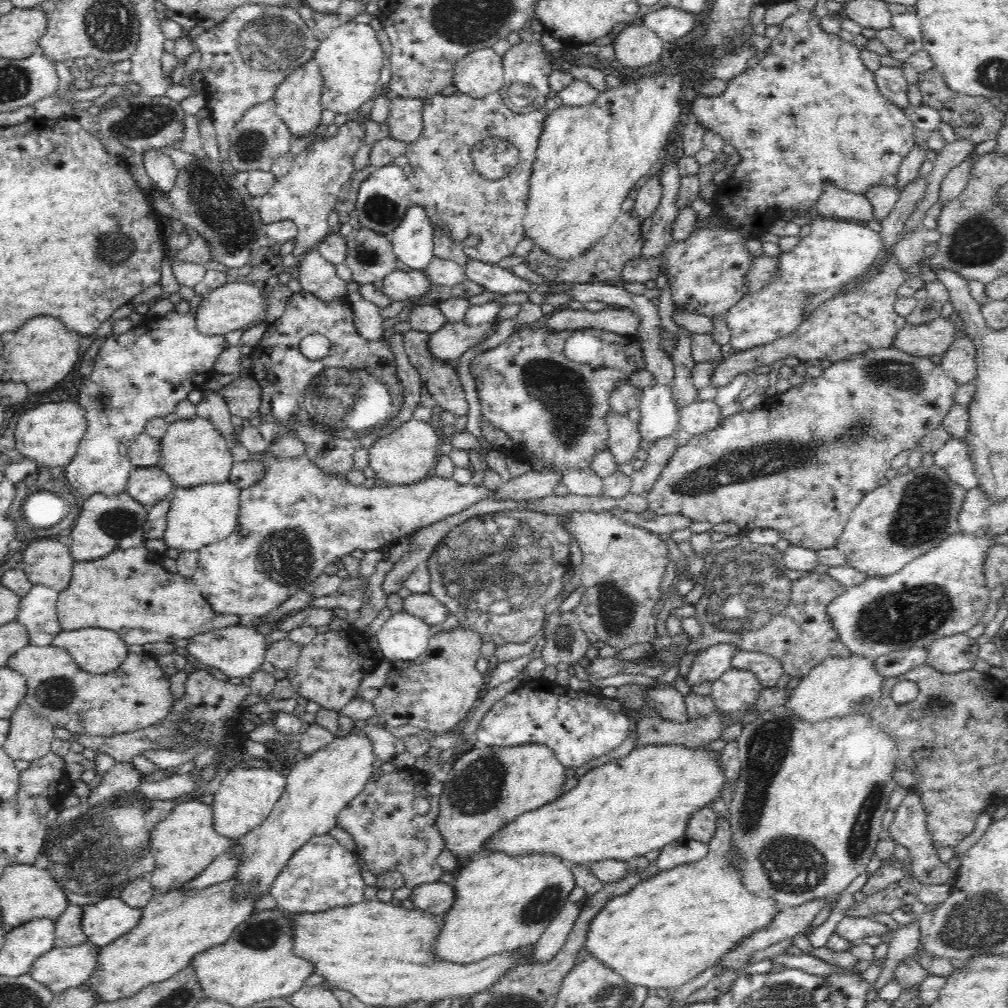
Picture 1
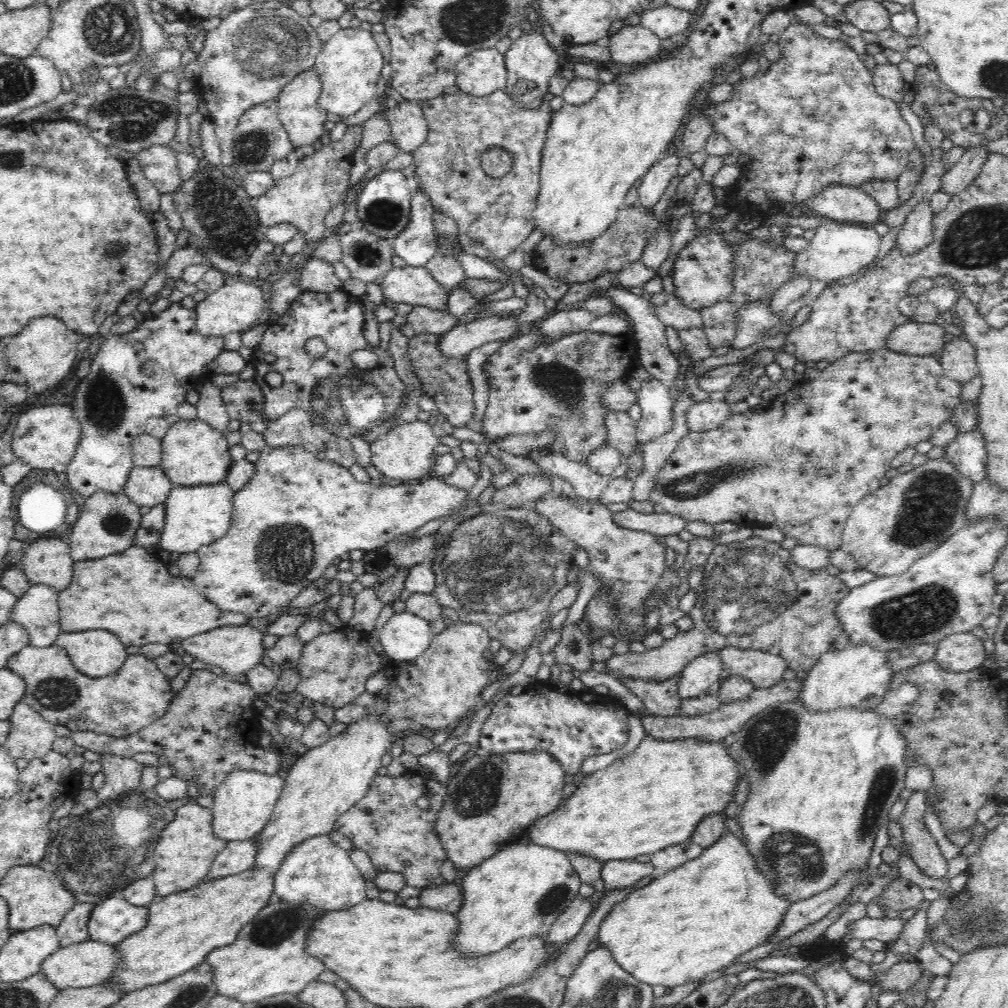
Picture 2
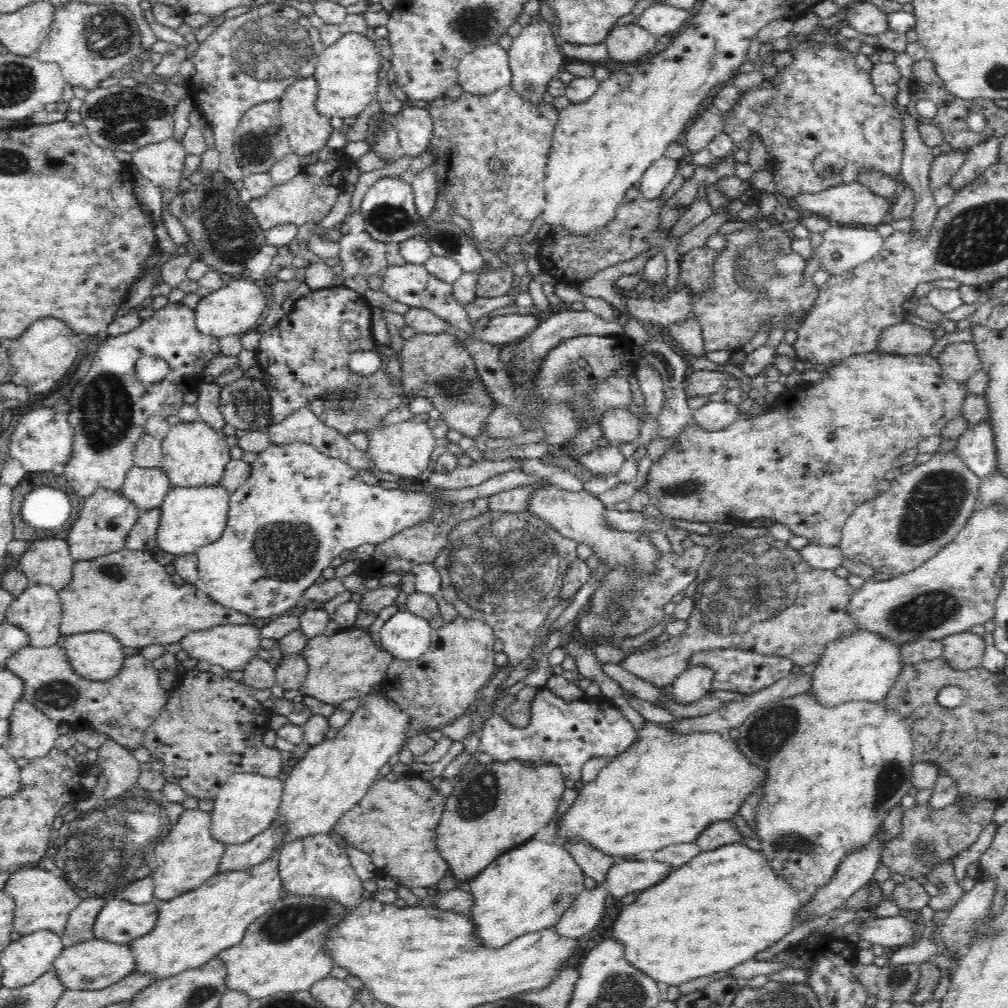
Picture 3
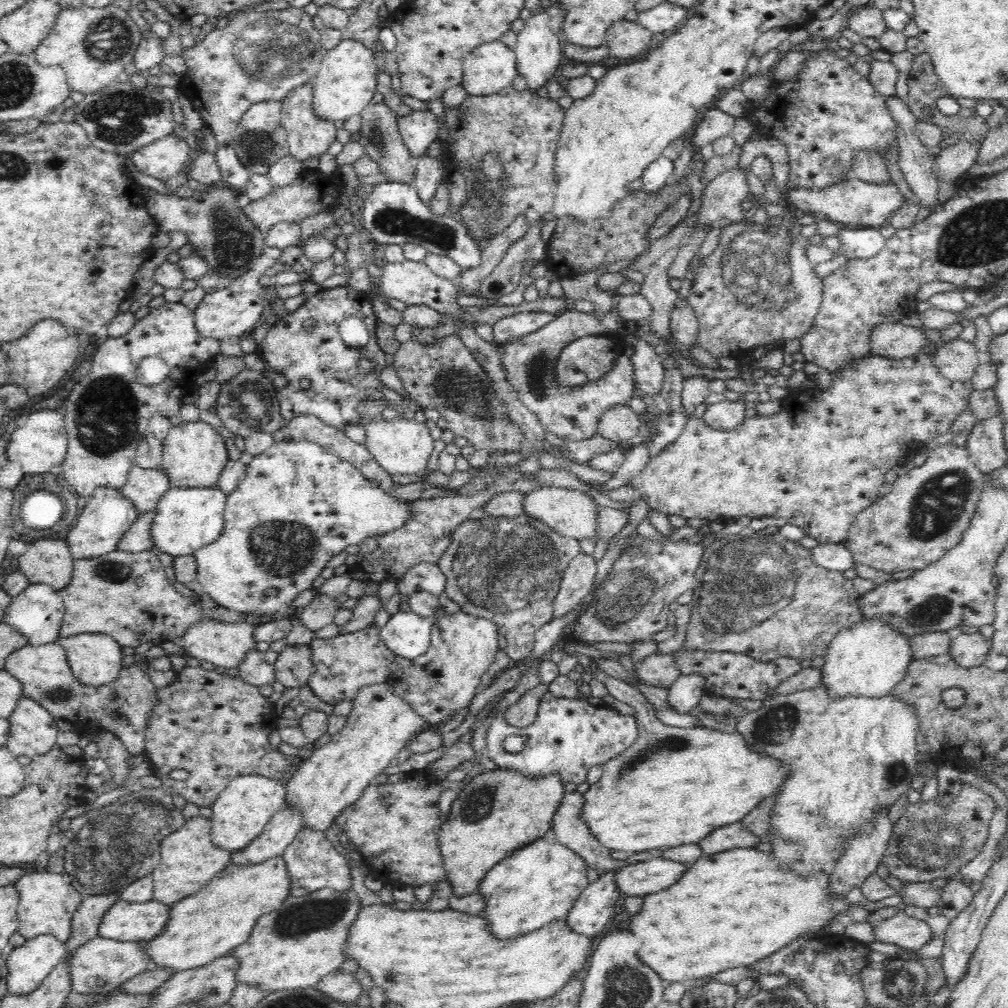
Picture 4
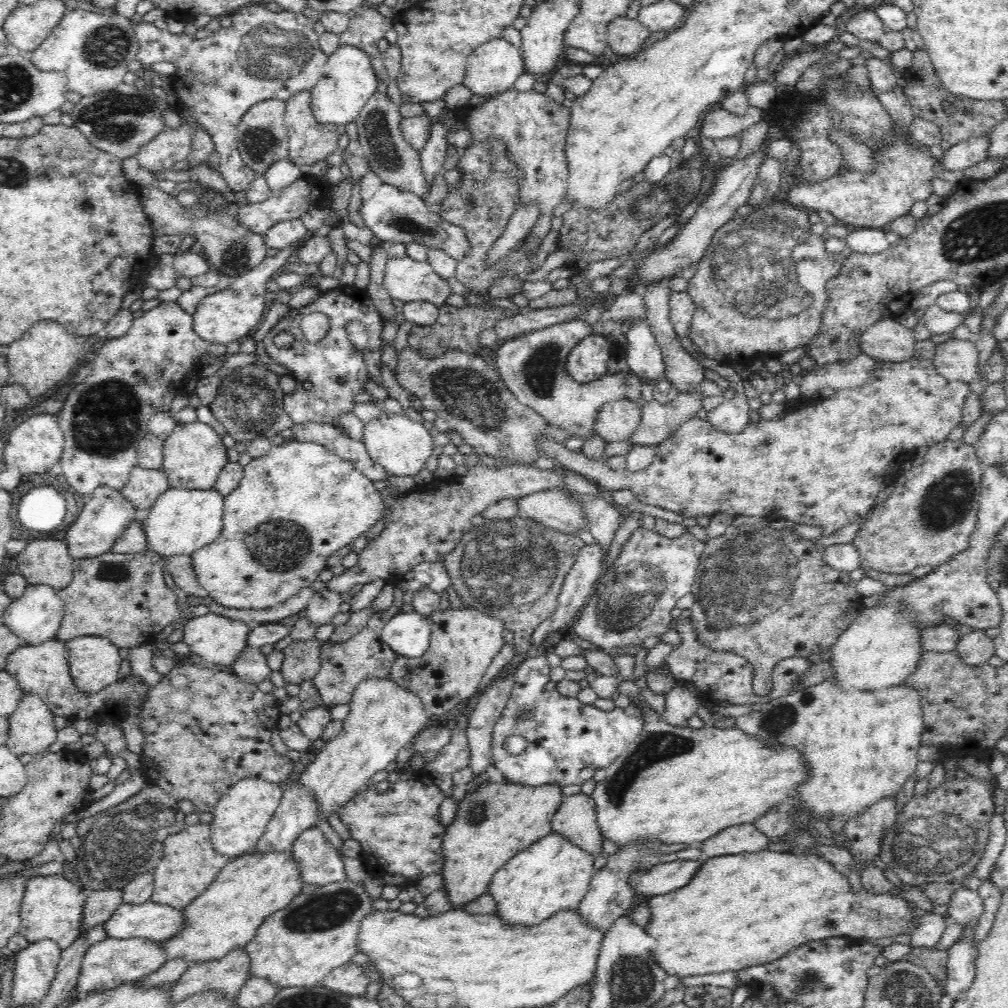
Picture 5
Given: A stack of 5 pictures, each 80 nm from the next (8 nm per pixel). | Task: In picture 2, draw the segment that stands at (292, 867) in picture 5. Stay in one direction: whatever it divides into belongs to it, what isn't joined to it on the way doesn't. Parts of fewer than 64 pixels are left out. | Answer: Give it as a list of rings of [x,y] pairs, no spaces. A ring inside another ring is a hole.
[[[250,869],[240,874],[218,878],[218,880],[208,880],[208,882],[202,882],[168,896],[157,894],[147,906],[148,924],[140,932],[136,932],[114,945],[121,959],[115,968],[115,973],[109,976],[105,984],[115,984],[117,990],[129,993],[132,990],[140,990],[146,986],[166,982],[205,962],[208,953],[212,952],[213,948],[232,944],[236,940],[238,932],[246,924],[252,922],[255,916],[258,916],[259,910],[271,904],[269,899],[274,892],[274,879],[275,877],[268,871]]]

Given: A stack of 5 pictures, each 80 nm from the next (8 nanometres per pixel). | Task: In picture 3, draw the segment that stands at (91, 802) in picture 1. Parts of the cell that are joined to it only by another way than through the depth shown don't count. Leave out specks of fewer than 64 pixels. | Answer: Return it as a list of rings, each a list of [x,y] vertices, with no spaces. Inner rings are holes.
[[[108,738],[97,750],[96,765],[107,778],[104,799],[112,799],[126,793],[140,776],[140,763],[128,748]]]

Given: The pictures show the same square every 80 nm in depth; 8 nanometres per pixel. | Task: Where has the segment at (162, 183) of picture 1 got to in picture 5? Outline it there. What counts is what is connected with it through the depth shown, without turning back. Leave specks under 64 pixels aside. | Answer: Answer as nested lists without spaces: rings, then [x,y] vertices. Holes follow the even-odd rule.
[[[265,2],[252,4],[237,9],[231,14],[232,24],[228,28],[221,27],[217,32],[201,39],[188,35],[174,35],[170,31],[160,30],[154,23],[136,25],[136,38],[139,49],[136,60],[145,71],[148,66],[158,62],[172,62],[176,71],[170,77],[172,93],[177,97],[178,115],[182,117],[180,127],[164,128],[160,134],[135,154],[140,166],[150,172],[166,172],[180,160],[187,158],[191,152],[192,131],[196,127],[204,129],[212,137],[216,152],[220,155],[219,171],[234,195],[241,190],[247,190],[257,173],[248,168],[242,160],[237,139],[237,126],[245,113],[255,104],[265,100],[278,99],[287,101],[299,90],[311,90],[320,78],[321,69],[328,56],[322,52],[319,45],[319,34],[314,31],[314,21],[305,12],[270,11]],[[184,114],[189,114],[191,120],[186,123]]]

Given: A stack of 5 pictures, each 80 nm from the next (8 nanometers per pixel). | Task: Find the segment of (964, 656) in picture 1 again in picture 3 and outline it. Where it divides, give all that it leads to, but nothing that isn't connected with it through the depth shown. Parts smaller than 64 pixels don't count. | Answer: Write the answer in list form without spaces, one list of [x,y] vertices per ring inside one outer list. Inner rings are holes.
[[[969,630],[944,637],[942,658],[956,670],[980,667],[986,650],[986,636]]]

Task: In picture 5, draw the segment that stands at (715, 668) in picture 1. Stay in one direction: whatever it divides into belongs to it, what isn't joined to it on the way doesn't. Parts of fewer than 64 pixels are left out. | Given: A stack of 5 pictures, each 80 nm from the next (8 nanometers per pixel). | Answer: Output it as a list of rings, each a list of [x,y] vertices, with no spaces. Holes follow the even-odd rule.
[[[678,681],[665,694],[665,712],[661,718],[670,725],[688,727],[687,720],[694,716],[702,705],[702,699],[696,694],[696,689],[687,686],[684,681]]]

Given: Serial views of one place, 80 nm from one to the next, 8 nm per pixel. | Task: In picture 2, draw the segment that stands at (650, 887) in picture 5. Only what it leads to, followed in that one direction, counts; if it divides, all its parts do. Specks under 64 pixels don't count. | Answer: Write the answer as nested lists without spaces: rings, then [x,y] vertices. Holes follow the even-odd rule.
[[[610,860],[602,864],[602,878],[605,882],[605,891],[623,889],[634,886],[641,878],[653,875],[654,866],[649,862],[641,864],[635,860]]]

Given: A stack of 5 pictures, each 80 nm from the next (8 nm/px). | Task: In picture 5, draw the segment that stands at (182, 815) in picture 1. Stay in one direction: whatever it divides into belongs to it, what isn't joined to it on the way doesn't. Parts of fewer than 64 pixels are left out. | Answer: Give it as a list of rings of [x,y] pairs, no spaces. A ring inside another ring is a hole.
[[[204,822],[186,826],[182,832],[168,836],[163,849],[164,856],[153,871],[155,883],[151,899],[176,910],[182,910],[200,896],[232,860],[216,853],[211,843],[211,826]]]

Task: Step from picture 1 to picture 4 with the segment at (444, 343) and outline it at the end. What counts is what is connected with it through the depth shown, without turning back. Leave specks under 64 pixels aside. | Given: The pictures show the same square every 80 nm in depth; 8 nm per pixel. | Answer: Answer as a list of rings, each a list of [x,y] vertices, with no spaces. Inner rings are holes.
[[[520,312],[513,316],[500,318],[492,326],[492,334],[496,343],[508,344],[521,337],[527,336],[540,328],[544,328],[548,322],[552,322],[558,313],[548,312]]]

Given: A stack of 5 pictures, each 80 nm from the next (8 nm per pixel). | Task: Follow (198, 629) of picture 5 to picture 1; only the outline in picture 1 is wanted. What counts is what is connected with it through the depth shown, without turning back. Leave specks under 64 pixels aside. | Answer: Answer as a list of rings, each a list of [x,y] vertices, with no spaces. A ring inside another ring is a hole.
[[[246,624],[228,626],[226,628],[212,629],[200,633],[189,639],[187,649],[196,660],[212,668],[215,673],[226,679],[239,681],[245,676],[250,677],[252,672],[260,669],[265,660],[268,644],[264,635],[256,631],[254,627]]]

